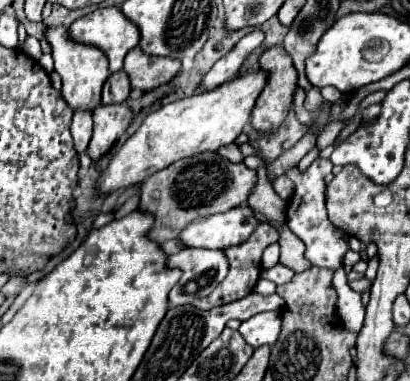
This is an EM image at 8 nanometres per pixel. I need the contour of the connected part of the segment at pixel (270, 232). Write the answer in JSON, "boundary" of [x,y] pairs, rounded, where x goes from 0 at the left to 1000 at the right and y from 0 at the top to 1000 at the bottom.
{"boundary":[[[627,591],[622,606],[612,612],[612,622],[602,633],[593,633],[588,643],[573,643],[573,648],[554,648],[549,654],[549,675],[559,685],[559,717],[554,727],[544,732],[539,748],[524,753],[524,764],[500,780],[500,785],[480,785],[471,801],[480,811],[495,811],[495,816],[510,816],[520,806],[534,806],[534,801],[554,801],[554,795],[568,795],[578,785],[593,785],[598,774],[607,774],[637,722],[637,669],[641,669],[641,654],[661,638],[676,638],[680,627],[680,612],[661,596],[661,591]]]}

